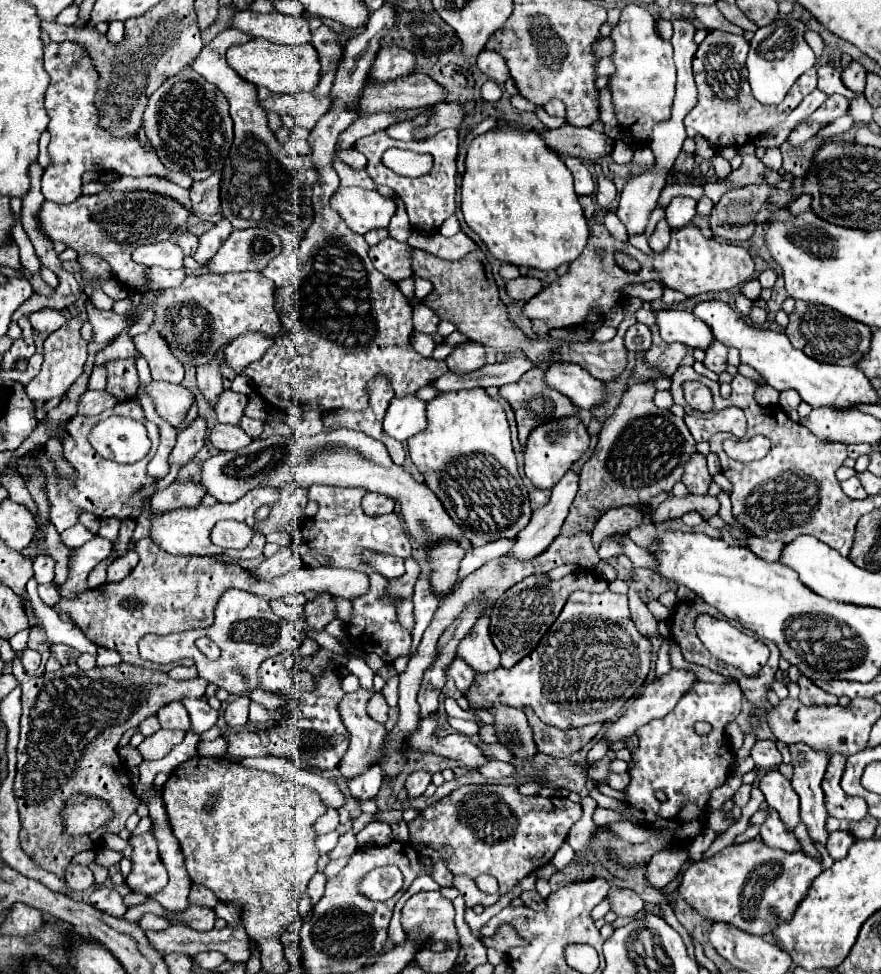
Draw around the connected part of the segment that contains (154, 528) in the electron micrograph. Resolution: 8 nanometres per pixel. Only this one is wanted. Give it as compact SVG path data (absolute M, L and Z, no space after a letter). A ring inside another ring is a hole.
M254 488L250 492L246 492L240 500L232 502L232 504L214 504L214 506L196 506L196 508L180 508L180 510L168 510L164 514L154 514L150 512L150 540L160 546L162 550L166 550L168 554L178 554L178 556L220 556L220 554L228 554L230 558L258 558L262 556L262 548L266 544L264 536L254 532L252 542L244 548L244 550L224 550L220 546L214 546L210 542L210 530L218 520L230 518L230 520L240 520L244 524L248 524L250 528L256 528L256 518L254 512L258 506L262 504L274 504L276 498L276 490L274 488Z

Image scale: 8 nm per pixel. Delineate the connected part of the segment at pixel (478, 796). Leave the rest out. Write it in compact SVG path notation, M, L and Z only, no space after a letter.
M460 786L440 802L424 808L420 816L408 822L408 828L412 846L428 846L434 850L450 846L454 850L454 856L446 858L446 866L454 876L466 874L470 878L476 878L480 874L490 874L498 880L500 894L506 894L518 886L524 876L550 864L556 850L564 844L570 826L578 822L580 816L580 804L574 804L568 798L522 796L516 786Z

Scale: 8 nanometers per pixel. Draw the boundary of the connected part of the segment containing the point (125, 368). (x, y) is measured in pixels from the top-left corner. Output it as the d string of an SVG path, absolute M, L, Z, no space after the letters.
M132 358L108 362L108 366L104 368L108 372L108 384L106 384L108 394L116 396L118 400L128 400L136 396L138 374L136 374L136 366Z

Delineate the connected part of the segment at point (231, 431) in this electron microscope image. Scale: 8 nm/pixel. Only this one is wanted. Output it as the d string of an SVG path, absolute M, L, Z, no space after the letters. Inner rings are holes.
M216 424L212 428L208 440L220 452L240 450L240 448L248 446L248 442L252 442L252 438L248 438L240 426L224 426L224 424Z

